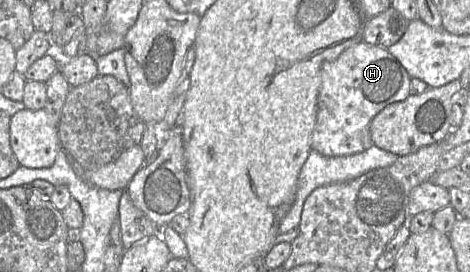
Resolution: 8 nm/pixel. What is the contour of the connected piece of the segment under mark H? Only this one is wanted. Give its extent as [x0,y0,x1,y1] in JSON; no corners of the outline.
[311,40,410,157]

